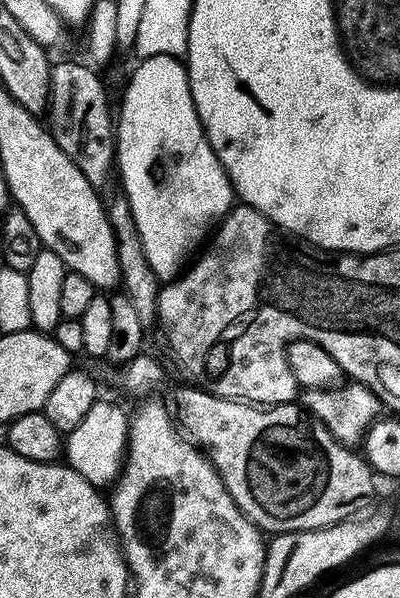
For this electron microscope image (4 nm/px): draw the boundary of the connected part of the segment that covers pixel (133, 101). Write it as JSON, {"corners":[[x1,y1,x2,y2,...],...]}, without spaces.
{"corners":[[160,55,150,59,141,59,138,64,138,67,133,71,133,76,129,79,129,84,125,87,125,92,121,95,121,116,118,117,117,115,115,119,115,171,117,175,121,174,119,187,120,190,124,191,127,201,131,205,131,213,135,217,135,225,139,229,141,244,145,246,147,253,147,265,151,265,151,269,157,274,158,280,172,281,182,274,183,265,188,264,198,254,199,248,210,238,211,232,217,224,235,206,235,192,223,165,219,161,219,157,211,149,205,131,201,127,195,109,195,101,191,97,189,72,186,64,175,55]]}

